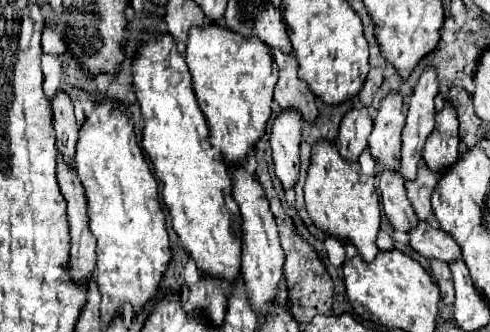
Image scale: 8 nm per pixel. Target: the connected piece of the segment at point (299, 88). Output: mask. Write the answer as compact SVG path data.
M273 48L271 54L279 68L279 80L275 84L275 100L279 102L281 108L295 106L305 116L305 120L311 122L319 112L317 96L311 92L309 84L297 76L299 64L297 64L295 56L285 54L277 48Z

